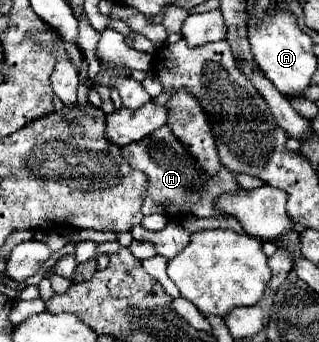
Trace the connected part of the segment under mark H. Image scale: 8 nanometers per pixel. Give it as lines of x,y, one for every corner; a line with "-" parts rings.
168,125
156,129
156,133
150,133
148,137
134,141
132,145
122,147
124,159
146,173
150,181
150,189
144,197
142,203
142,213
152,215
152,213
166,213
170,219
178,217
178,213
194,215
194,217
228,217
222,209
218,209
214,203
220,195
224,193
240,193
242,187
236,181
236,173
230,169
222,167
216,175
206,175
204,169
196,163
196,159
188,153
188,149
182,145
182,141
172,133

